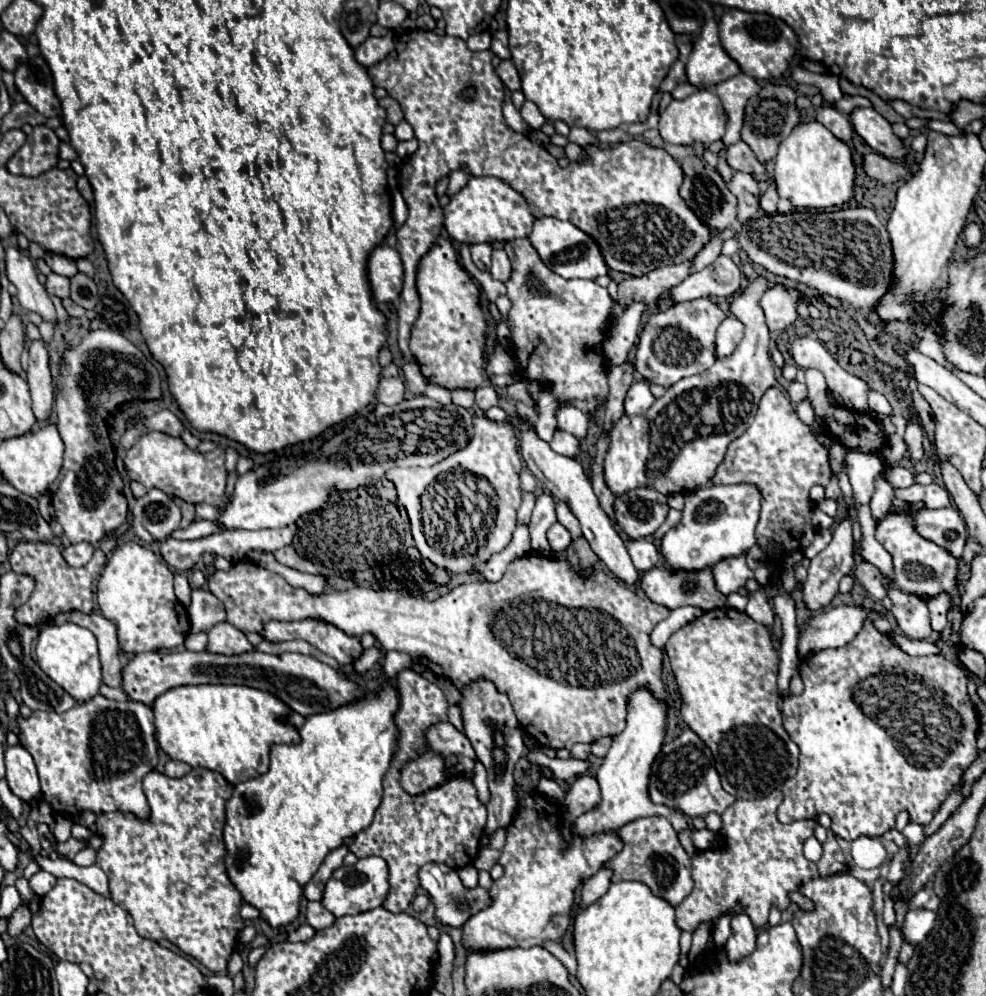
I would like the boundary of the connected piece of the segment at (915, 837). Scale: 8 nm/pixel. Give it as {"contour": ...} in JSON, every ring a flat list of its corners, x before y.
{"contour":[[909,822,909,824,901,830,901,834,903,834,903,836,905,836,905,840,907,840,907,844,905,844,905,850,909,852,907,860,913,860,913,858,917,856,919,848,921,848,923,840,925,840,923,828,921,828,919,824,915,824,915,822]]}

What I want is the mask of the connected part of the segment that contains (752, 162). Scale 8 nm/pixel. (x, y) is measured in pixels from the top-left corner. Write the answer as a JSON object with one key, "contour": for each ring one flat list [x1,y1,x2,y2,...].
{"contour":[[739,140,737,144,731,144,725,148,725,158,727,158,727,164,733,168,733,170,757,170,759,174,765,174,767,176,767,168,763,162,755,160,755,154,751,152,751,148]]}

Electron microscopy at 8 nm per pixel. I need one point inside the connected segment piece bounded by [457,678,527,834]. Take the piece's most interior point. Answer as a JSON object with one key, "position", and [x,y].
{"position":[489,722]}

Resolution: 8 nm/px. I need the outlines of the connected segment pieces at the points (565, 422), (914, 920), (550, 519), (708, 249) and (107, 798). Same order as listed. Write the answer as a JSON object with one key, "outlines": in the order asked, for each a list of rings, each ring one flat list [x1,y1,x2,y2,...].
{"outlines":[[[561,408,559,414,557,414,557,422,559,422,559,430,569,432,569,434,573,434,579,440,583,440,587,436,589,420,577,408]],[[911,908,911,910,907,912,905,924,903,924,903,934,905,934,905,938,907,938,911,944,919,944,919,942,929,934,929,930,933,928,935,918,937,918,937,914,935,914,933,910,925,910,925,908,915,910,915,908]],[[539,496,537,504,533,508,533,516,529,522,529,538,531,538,531,552,539,556,551,556,549,544,547,544,547,530,551,524,555,524,555,500,551,496]],[[723,230,715,240,711,240,691,262,691,272,699,272,703,270,705,266,709,266,719,254,721,254,721,244,727,240,727,238,733,238,733,232,731,230]],[[101,694,85,704,57,714,33,712,29,718,19,716,21,744,35,760,43,800,53,806,57,814,67,818,85,810,129,812,147,820,147,796,141,780,157,766,157,740,151,708,123,706]]]}

